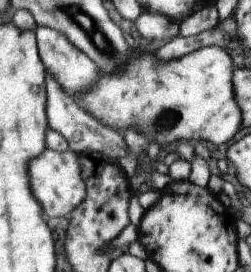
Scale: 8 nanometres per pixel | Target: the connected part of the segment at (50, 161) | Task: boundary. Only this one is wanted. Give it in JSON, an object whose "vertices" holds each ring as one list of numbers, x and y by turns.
{"vertices":[[44,150,42,156,28,166,30,174,30,190,36,202,42,206,42,212,50,212,50,216,67,217,74,206,78,206,86,196,86,188,82,182,82,166,78,162,78,153,70,151,52,152]]}

